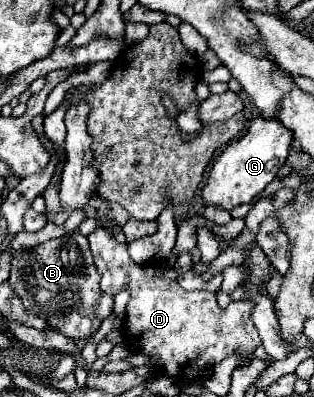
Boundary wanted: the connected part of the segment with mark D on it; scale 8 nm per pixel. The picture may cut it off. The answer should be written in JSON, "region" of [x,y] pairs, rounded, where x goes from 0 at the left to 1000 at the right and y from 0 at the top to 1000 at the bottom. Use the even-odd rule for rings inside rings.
{"region":[[[309,579],[283,594],[290,635],[296,635],[296,660],[322,690],[322,730],[341,741],[373,741],[392,730],[392,720],[411,720],[417,730],[417,756],[404,766],[404,801],[398,801],[398,831],[392,841],[417,841],[417,872],[455,892],[481,897],[513,897],[513,927],[525,927],[525,942],[545,952],[576,952],[615,957],[627,952],[634,937],[672,927],[678,917],[717,907],[742,887],[787,892],[787,902],[806,902],[806,882],[831,866],[825,841],[799,811],[799,781],[806,766],[793,761],[736,761],[717,781],[691,771],[691,751],[678,736],[634,730],[634,736],[596,736],[583,730],[564,710],[538,710],[519,685],[525,675],[506,665],[430,665],[411,650],[404,615],[373,615],[341,579]]]}

